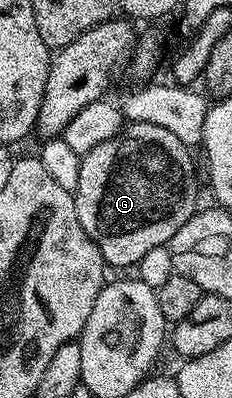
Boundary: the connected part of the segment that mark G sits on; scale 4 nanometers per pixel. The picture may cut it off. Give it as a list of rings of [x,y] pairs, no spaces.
[[[128,121],[119,134],[113,136],[113,140],[105,140],[105,144],[97,144],[97,148],[93,148],[93,152],[82,155],[81,176],[77,179],[77,188],[73,191],[77,220],[81,220],[81,228],[85,228],[85,232],[93,240],[93,244],[97,244],[104,263],[108,267],[135,266],[138,262],[140,265],[146,259],[147,254],[153,252],[153,248],[167,246],[177,230],[196,214],[195,201],[199,198],[199,182],[195,179],[195,162],[191,159],[191,154],[192,151],[168,129],[158,127],[155,124]]]

